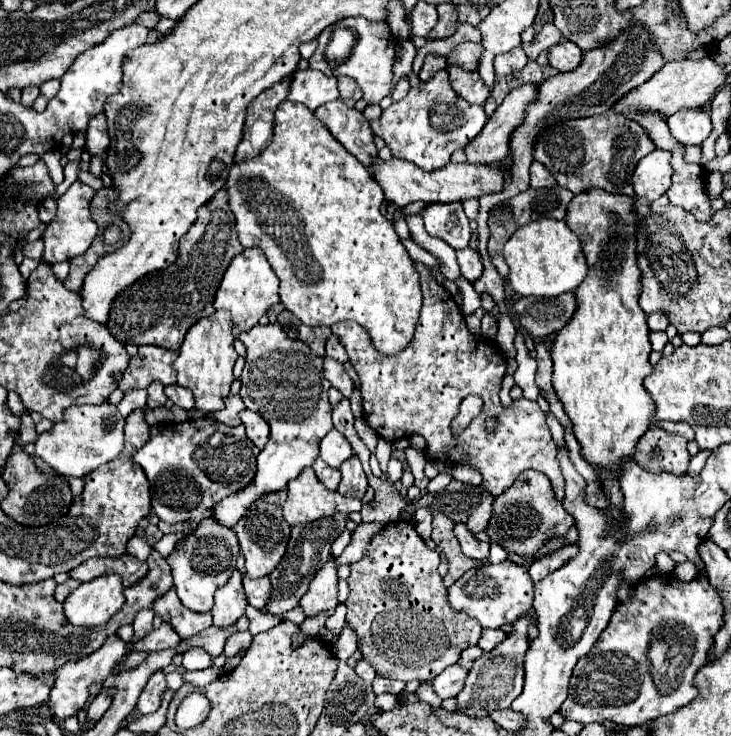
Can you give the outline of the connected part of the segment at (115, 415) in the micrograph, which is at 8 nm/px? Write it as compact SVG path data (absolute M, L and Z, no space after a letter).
M105 402L101 406L71 406L65 410L65 420L57 422L51 430L43 432L35 440L35 454L43 458L57 474L85 478L99 466L117 458L123 450L125 418L117 412L117 406Z

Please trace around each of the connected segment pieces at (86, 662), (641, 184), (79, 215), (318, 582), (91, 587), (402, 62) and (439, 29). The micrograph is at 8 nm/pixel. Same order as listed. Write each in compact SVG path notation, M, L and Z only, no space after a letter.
M111 636L111 638L107 638L107 642L97 652L93 652L93 654L89 654L89 656L77 660L77 662L67 662L59 670L55 670L55 682L53 682L51 694L47 698L47 704L49 704L51 712L59 720L77 714L85 706L85 702L89 698L89 686L93 686L95 682L103 684L111 676L113 666L121 660L123 654L125 654L125 642L121 638L117 638L117 636Z
M653 150L639 160L633 174L635 196L655 200L671 188L671 154L665 150Z
M75 182L63 196L57 198L57 216L53 218L51 224L47 224L47 230L43 232L43 242L45 242L45 252L43 258L49 264L71 260L79 254L83 254L93 238L97 236L97 224L89 216L89 202L95 196L95 190L83 182Z
M329 558L325 566L315 574L309 590L301 598L301 608L307 616L315 616L323 610L333 610L337 606L337 558Z
M117 574L99 576L73 590L65 602L65 618L73 626L101 626L123 606L123 586Z
M409 38L405 42L401 42L401 50L399 50L399 54L395 58L395 66L393 66L393 88L399 78L409 76L415 54L417 54L417 48L413 46L413 42L409 42Z
M451 2L439 4L437 12L439 12L439 22L437 22L437 26L431 30L431 34L427 38L445 38L445 36L455 34L457 26L459 26L459 18L455 14L455 6Z

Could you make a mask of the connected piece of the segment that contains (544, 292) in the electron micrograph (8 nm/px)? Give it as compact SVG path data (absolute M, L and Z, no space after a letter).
M535 220L521 226L503 248L509 266L509 286L521 296L553 298L575 290L587 276L587 262L579 238L567 228L563 220Z

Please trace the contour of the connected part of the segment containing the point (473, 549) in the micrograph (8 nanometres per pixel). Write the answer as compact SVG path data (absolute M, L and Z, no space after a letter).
M455 524L453 526L453 534L461 544L461 550L465 556L469 558L477 558L483 560L489 556L489 542L481 542L475 538L475 534L471 530L467 530L467 526L463 524Z

